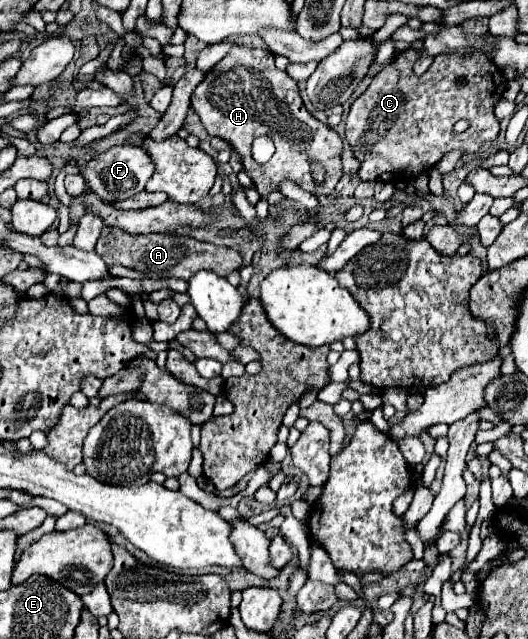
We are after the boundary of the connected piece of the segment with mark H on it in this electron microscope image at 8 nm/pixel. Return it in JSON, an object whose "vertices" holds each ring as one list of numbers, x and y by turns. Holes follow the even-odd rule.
{"vertices":[[236,46,232,48,198,84,192,96,192,106,200,116,210,136,222,136,234,144,244,160,244,170,252,178,258,194,268,198,270,192,280,190,282,180,292,180,302,190,312,194,332,194,342,178,342,138,326,124,318,122,304,108,296,82,274,66,274,54,262,48],[250,58,258,58,254,66,254,78,250,86],[258,136,270,136,276,144,276,152,270,162,258,164,252,158,252,142],[312,164,324,168,324,182,316,184,312,176]]}

